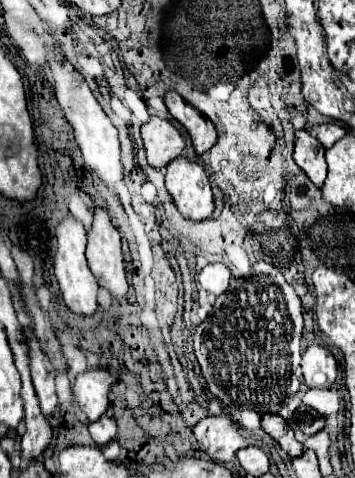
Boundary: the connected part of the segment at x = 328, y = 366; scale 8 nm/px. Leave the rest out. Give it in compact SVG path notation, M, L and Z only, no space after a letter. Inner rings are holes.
M309 345L301 353L301 371L309 387L331 387L337 377L337 361L327 347Z

